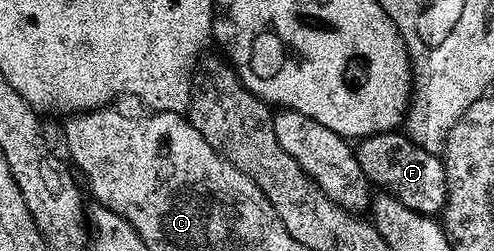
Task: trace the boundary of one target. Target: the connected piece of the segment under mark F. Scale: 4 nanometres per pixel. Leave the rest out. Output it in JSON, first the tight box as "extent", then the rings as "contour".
{"extent":[354,130,448,217],"contour":[[[394,130],[367,135],[355,144],[354,150],[358,165],[362,165],[369,184],[376,186],[377,183],[380,189],[402,201],[402,205],[423,215],[436,217],[443,212],[448,196],[446,169],[443,158],[439,154],[431,155],[424,147],[427,146],[418,145],[417,140]]]}

